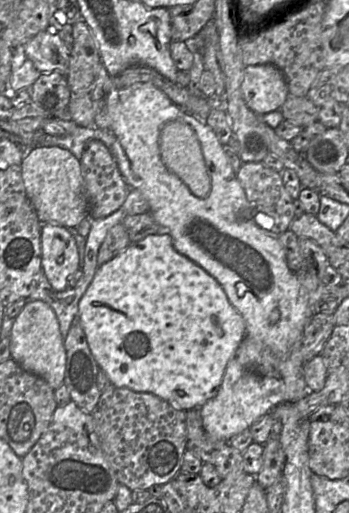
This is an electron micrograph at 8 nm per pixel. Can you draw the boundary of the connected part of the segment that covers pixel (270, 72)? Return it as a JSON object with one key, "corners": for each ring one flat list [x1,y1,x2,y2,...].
{"corners":[[272,64,246,66,241,91,248,108,258,115,280,110,289,96,284,74]]}

